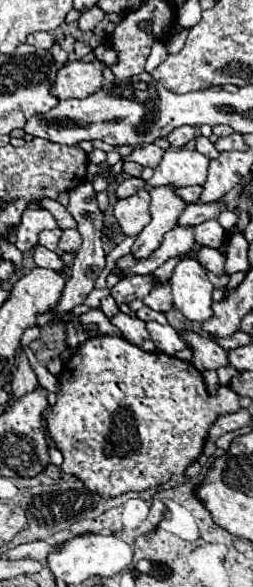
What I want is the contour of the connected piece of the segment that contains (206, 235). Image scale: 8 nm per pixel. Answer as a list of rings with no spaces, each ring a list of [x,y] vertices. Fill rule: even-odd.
[[[206,220],[194,228],[196,242],[210,248],[220,248],[224,242],[224,228],[218,224],[218,220]]]

